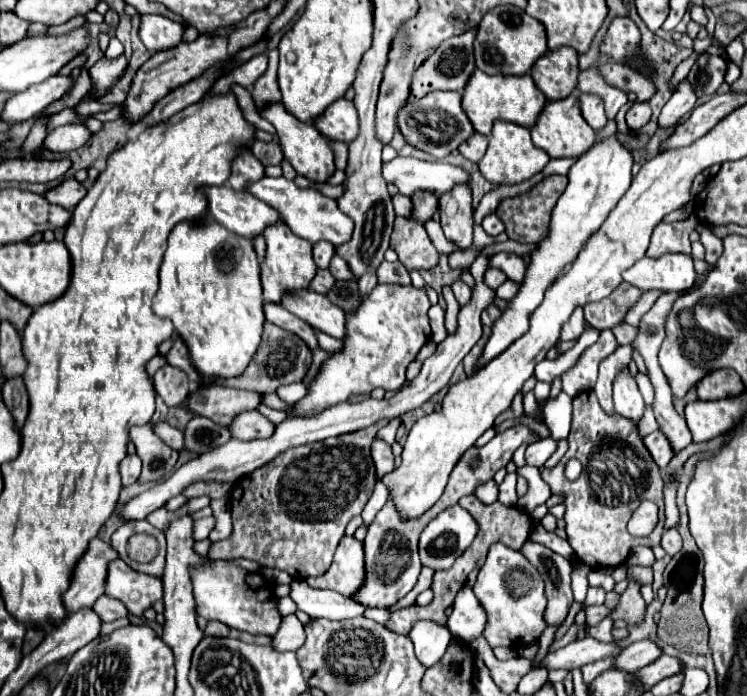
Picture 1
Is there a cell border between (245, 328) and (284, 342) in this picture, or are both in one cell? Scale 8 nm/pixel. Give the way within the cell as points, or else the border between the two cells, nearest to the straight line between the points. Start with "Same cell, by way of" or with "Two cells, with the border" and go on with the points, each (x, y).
Two cells, with the border (227, 380), (240, 377), (248, 368), (248, 365), (251, 364), (260, 343), (263, 341), (265, 321)

